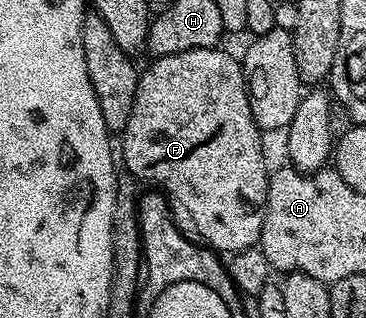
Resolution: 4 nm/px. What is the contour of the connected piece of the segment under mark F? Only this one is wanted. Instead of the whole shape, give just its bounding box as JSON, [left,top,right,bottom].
[120,47,270,255]

